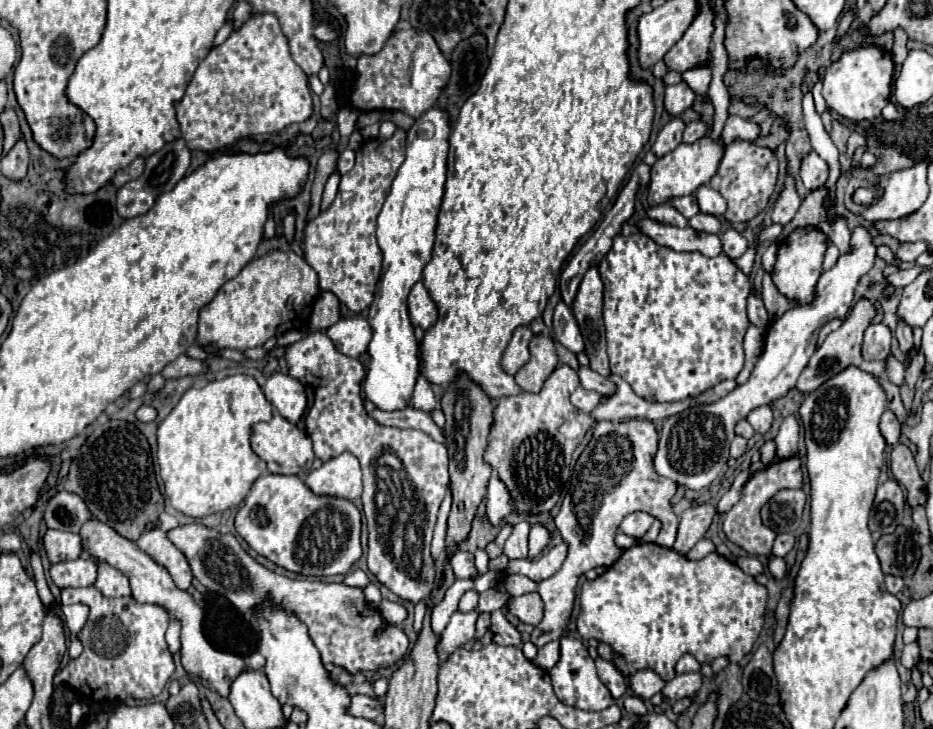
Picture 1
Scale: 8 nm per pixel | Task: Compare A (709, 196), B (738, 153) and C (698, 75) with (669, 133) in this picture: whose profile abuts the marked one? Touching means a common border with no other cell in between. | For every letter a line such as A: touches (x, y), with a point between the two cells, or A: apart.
A: apart
B: apart
C: apart

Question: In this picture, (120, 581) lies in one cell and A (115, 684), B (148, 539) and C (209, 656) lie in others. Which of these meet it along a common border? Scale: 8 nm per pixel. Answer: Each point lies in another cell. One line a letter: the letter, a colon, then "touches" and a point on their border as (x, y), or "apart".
A: touches (109, 596)
B: apart
C: touches (121, 573)

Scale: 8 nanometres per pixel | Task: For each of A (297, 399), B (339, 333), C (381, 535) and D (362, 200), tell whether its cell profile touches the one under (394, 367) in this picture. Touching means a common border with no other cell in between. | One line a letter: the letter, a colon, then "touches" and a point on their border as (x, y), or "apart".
A: apart
B: touches (371, 333)
C: touches (362, 382)
D: touches (377, 218)

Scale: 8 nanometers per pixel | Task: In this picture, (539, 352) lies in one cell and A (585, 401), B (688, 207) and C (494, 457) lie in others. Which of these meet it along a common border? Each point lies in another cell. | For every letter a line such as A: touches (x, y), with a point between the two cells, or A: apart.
A: apart
B: apart
C: touches (542, 385)

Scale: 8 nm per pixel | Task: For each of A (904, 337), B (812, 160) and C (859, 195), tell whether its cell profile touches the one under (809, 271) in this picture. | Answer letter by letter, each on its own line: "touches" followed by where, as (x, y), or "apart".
A: apart
B: apart
C: apart

